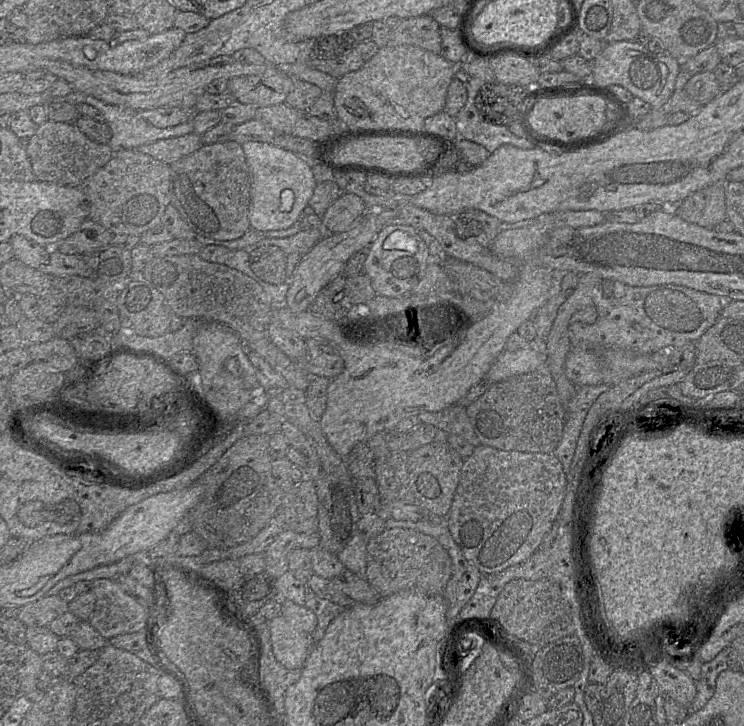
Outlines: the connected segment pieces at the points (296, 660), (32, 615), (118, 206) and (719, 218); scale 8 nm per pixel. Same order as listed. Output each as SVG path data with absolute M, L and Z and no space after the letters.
M293 601L281 603L280 614L269 621L271 645L275 659L289 670L301 669L315 645L313 633L317 627L316 614Z
M56 594L19 607L17 619L27 627L48 627L54 619L68 611L69 603Z
M136 149L114 151L111 159L79 186L90 206L89 218L115 234L140 236L161 225L170 203L170 166Z
M725 183L709 185L677 203L676 215L704 228L714 228L725 221Z

